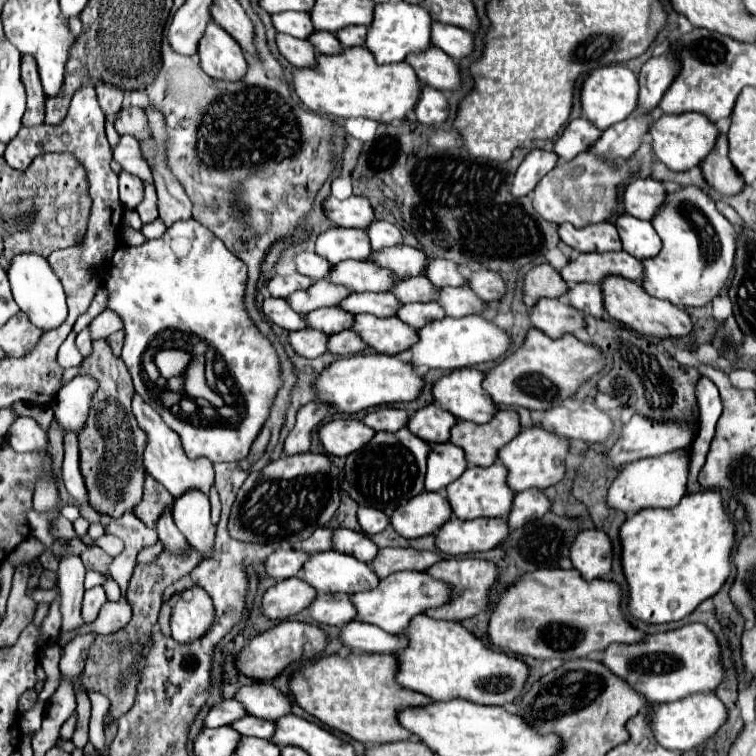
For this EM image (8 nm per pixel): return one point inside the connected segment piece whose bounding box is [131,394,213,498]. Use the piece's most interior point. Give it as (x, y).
(164, 458)

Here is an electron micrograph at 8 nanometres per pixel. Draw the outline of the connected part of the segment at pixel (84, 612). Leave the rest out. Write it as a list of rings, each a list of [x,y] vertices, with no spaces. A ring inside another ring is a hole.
[[[101,586],[85,590],[85,598],[83,598],[83,604],[81,604],[81,618],[83,618],[83,622],[93,622],[97,618],[99,608],[105,604],[105,600],[107,600],[107,596],[105,596]]]

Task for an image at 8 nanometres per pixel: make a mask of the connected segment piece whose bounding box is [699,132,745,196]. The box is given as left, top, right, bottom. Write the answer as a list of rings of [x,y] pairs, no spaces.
[[[719,132],[715,150],[711,150],[711,154],[699,164],[699,168],[703,172],[703,178],[717,192],[721,192],[725,196],[733,196],[733,194],[741,192],[741,188],[745,186],[743,178],[739,176],[739,172],[727,158],[727,136],[723,132]]]

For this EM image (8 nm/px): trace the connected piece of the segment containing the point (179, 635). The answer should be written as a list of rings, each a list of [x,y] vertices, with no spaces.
[[[189,586],[175,592],[171,606],[171,636],[177,642],[193,642],[201,638],[213,622],[211,598],[199,588]]]

